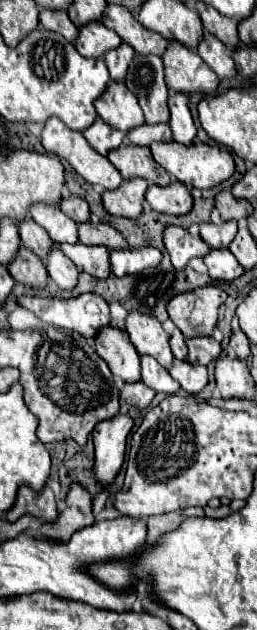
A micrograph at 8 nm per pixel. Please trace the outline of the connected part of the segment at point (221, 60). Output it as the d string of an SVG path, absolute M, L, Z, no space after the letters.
M205 33L203 43L199 43L199 47L197 47L199 57L217 73L219 79L233 79L233 77L237 77L237 69L235 69L233 57L227 51L229 49L223 43L219 43L219 39L215 39L209 33Z

